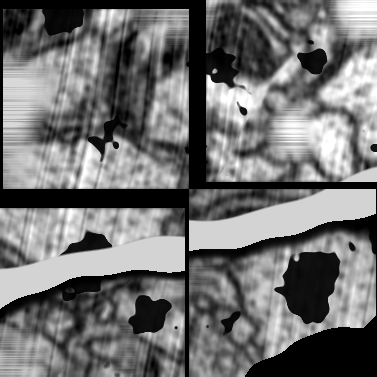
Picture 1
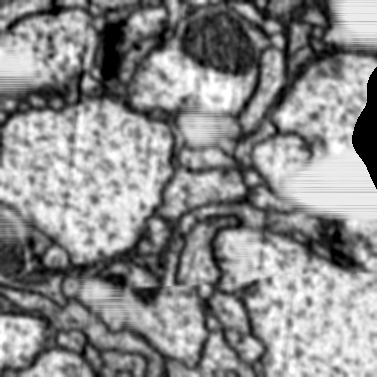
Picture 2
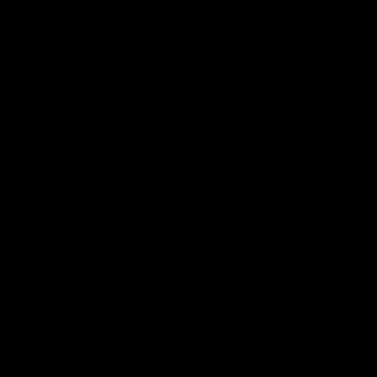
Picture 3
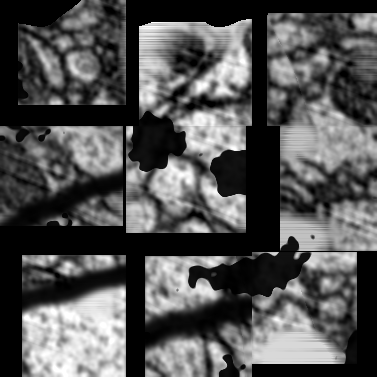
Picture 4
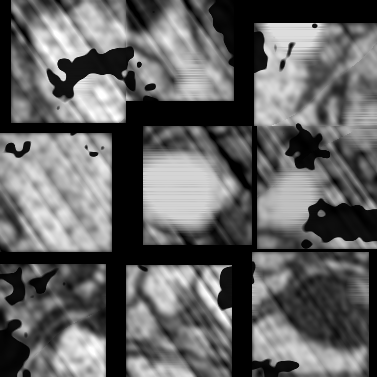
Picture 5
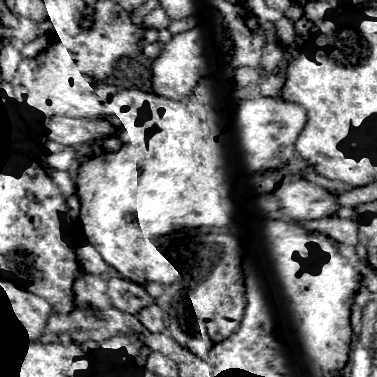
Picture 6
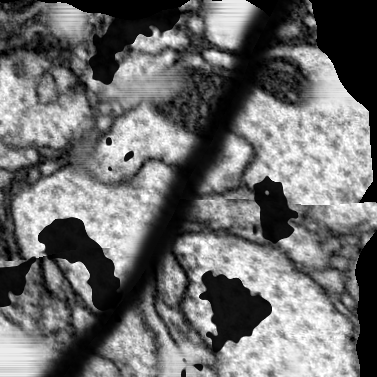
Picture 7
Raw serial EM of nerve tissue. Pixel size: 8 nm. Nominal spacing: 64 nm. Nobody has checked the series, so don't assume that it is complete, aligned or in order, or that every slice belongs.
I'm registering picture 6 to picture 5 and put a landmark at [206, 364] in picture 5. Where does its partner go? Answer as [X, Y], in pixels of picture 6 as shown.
[304, 219]

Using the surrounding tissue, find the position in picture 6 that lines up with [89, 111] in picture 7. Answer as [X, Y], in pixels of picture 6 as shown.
[134, 38]

